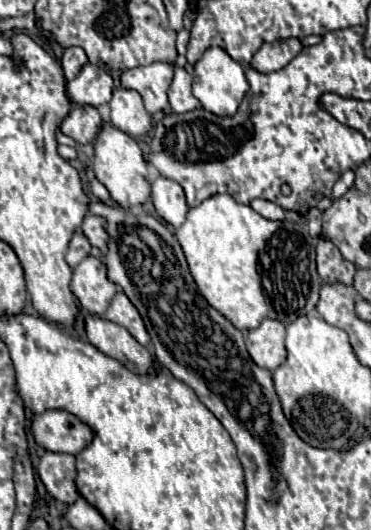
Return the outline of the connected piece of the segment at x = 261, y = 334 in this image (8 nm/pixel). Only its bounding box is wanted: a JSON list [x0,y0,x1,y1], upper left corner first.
[245,319,287,371]

